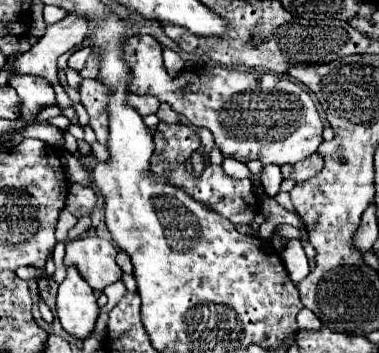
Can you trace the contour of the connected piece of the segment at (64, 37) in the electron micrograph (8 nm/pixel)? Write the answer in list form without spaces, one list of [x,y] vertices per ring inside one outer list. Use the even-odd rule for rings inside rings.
[[[65,16],[63,20],[47,26],[39,44],[17,58],[17,74],[35,74],[57,86],[57,58],[81,44],[83,38],[85,22],[81,22],[81,18]]]

